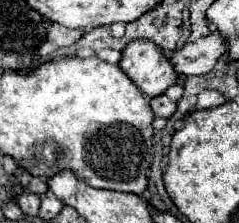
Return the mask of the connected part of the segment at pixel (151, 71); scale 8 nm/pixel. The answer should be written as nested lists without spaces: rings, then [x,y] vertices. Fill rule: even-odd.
[[[153,40],[129,42],[123,50],[119,68],[149,98],[163,94],[169,86],[177,84],[179,80],[171,60]]]

